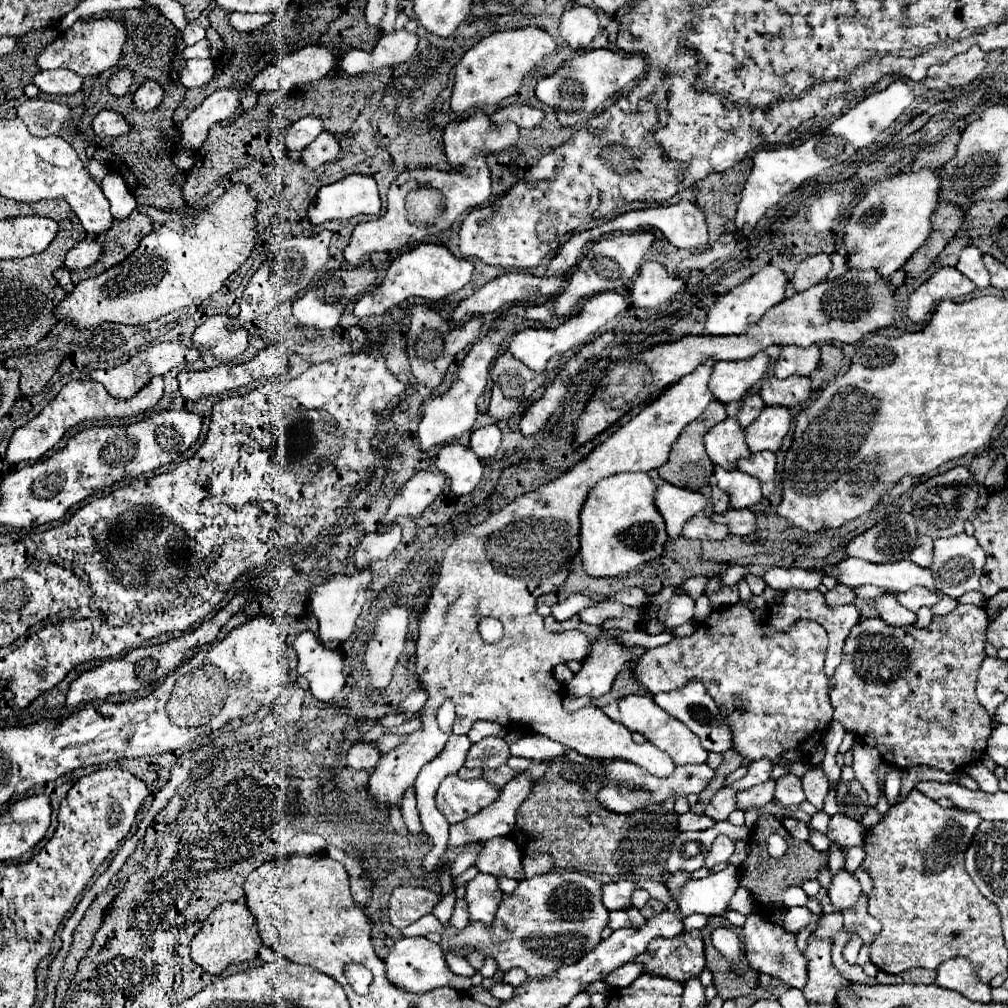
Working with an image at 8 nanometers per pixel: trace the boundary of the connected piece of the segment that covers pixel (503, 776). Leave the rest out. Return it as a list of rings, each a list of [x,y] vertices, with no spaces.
[[[498,768],[498,770],[486,770],[486,772],[484,772],[484,778],[488,778],[488,780],[494,782],[494,784],[500,784],[500,782],[510,782],[516,774],[518,774],[516,770]]]

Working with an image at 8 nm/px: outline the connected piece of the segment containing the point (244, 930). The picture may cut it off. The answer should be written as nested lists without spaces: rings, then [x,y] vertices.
[[[222,902],[208,914],[208,918],[202,922],[202,928],[192,938],[190,958],[192,962],[202,966],[208,974],[220,974],[230,964],[254,960],[258,956],[260,946],[262,946],[262,940],[258,936],[256,924],[248,908],[238,902]]]

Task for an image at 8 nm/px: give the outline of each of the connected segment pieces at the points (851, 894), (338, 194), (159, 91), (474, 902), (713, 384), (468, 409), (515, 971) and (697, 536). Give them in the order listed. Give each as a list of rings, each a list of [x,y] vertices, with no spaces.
[[[842,868],[838,874],[832,876],[832,882],[828,886],[828,896],[838,910],[852,908],[860,896],[860,882],[854,878],[854,874]]]
[[[350,174],[334,184],[322,186],[316,200],[308,208],[308,218],[312,216],[312,224],[324,224],[338,218],[346,220],[358,214],[380,214],[378,186],[372,176]]]
[[[144,82],[134,94],[132,94],[132,102],[134,106],[138,106],[140,110],[154,110],[154,106],[160,106],[160,102],[164,100],[164,88],[158,82]]]
[[[478,874],[474,880],[470,880],[466,884],[464,896],[470,912],[470,922],[484,922],[486,926],[490,926],[498,910],[500,898],[502,890],[496,884],[496,876]]]
[[[760,352],[746,360],[716,362],[710,376],[710,392],[718,402],[742,400],[752,384],[760,382],[768,370],[768,354]]]
[[[470,352],[466,354],[466,358],[462,360],[462,366],[456,372],[456,380],[452,382],[450,390],[436,396],[434,400],[430,400],[424,408],[424,416],[420,420],[418,426],[418,440],[420,440],[420,448],[428,450],[436,444],[446,444],[466,432],[472,432],[474,422],[476,422],[476,414],[478,414],[478,396],[484,392],[484,386],[488,382],[488,370],[482,368],[482,364],[488,366],[488,362],[492,360],[492,356],[486,356],[482,352],[474,352],[476,358],[470,358]]]
[[[513,968],[506,972],[503,977],[503,982],[511,984],[514,987],[518,987],[524,980],[526,980],[527,974],[520,968]]]
[[[700,514],[684,524],[680,536],[694,538],[694,540],[724,540],[728,536],[728,528],[722,524],[714,524],[708,516]]]

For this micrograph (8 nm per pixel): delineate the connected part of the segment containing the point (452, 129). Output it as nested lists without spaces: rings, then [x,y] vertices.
[[[478,110],[476,114],[468,116],[464,120],[448,122],[448,126],[444,128],[442,140],[444,140],[444,152],[446,152],[448,162],[452,166],[462,166],[476,152],[502,152],[502,150],[510,148],[512,144],[516,144],[516,140],[518,140],[518,126],[512,124],[512,122],[504,122],[504,124],[496,126],[496,124],[490,122],[490,118],[484,112]]]

